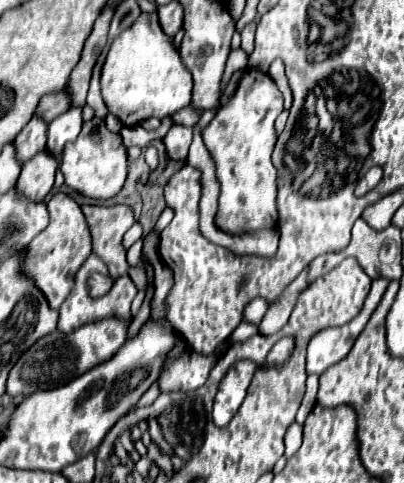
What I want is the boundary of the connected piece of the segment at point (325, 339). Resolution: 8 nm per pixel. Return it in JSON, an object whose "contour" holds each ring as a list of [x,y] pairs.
{"contour":[[[374,281],[372,283],[372,293],[370,293],[365,299],[360,315],[356,319],[352,319],[348,325],[342,325],[342,327],[330,327],[330,329],[324,329],[320,333],[316,333],[308,345],[308,373],[314,373],[314,375],[322,375],[328,367],[332,367],[334,363],[342,361],[354,341],[358,339],[360,331],[366,327],[366,321],[369,321],[372,313],[378,306],[382,297],[382,287],[380,287],[382,281]]]}

